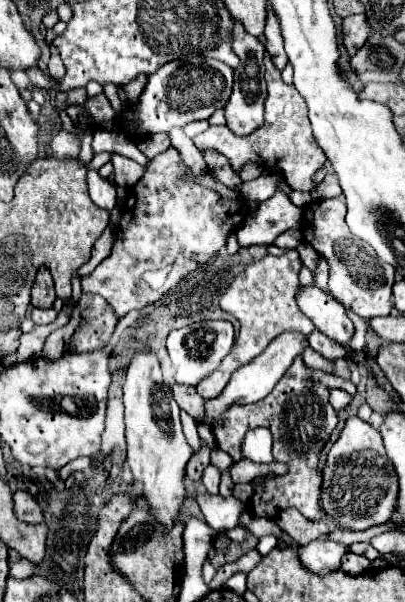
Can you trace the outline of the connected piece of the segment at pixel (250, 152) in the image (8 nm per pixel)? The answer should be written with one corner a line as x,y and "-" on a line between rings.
265,54
265,80
267,80
267,98
265,98
265,122
261,128
257,128
249,136
235,136
227,126
209,126
207,132
193,138
195,146
205,150
215,150
223,154
231,168
239,174
241,168
249,162
263,166
267,172
283,174
285,182
293,190
301,192
313,192
315,190
315,174
325,166
325,154
317,146
309,118
307,118
307,106
301,94
297,94
295,86
287,86
281,80
281,72
273,66
269,54

